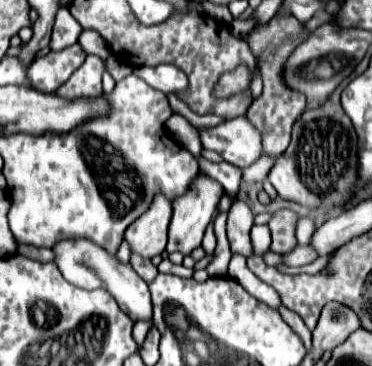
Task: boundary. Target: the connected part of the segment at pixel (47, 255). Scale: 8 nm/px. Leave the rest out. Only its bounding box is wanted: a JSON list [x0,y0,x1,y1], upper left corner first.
[18,243,54,261]

